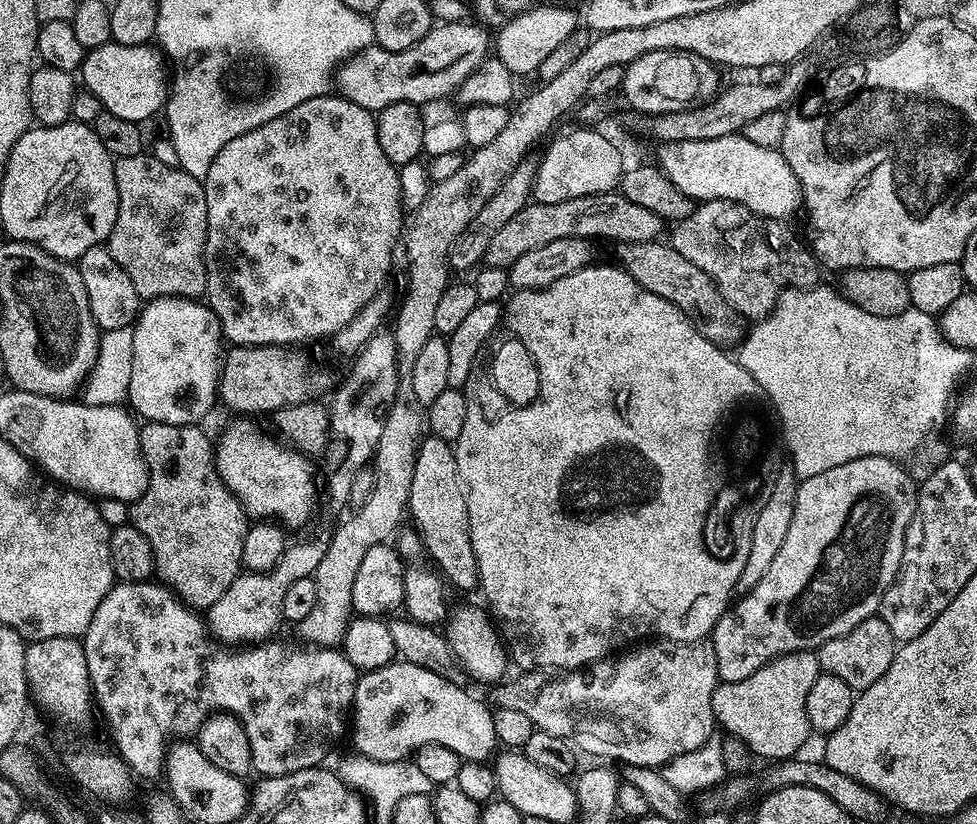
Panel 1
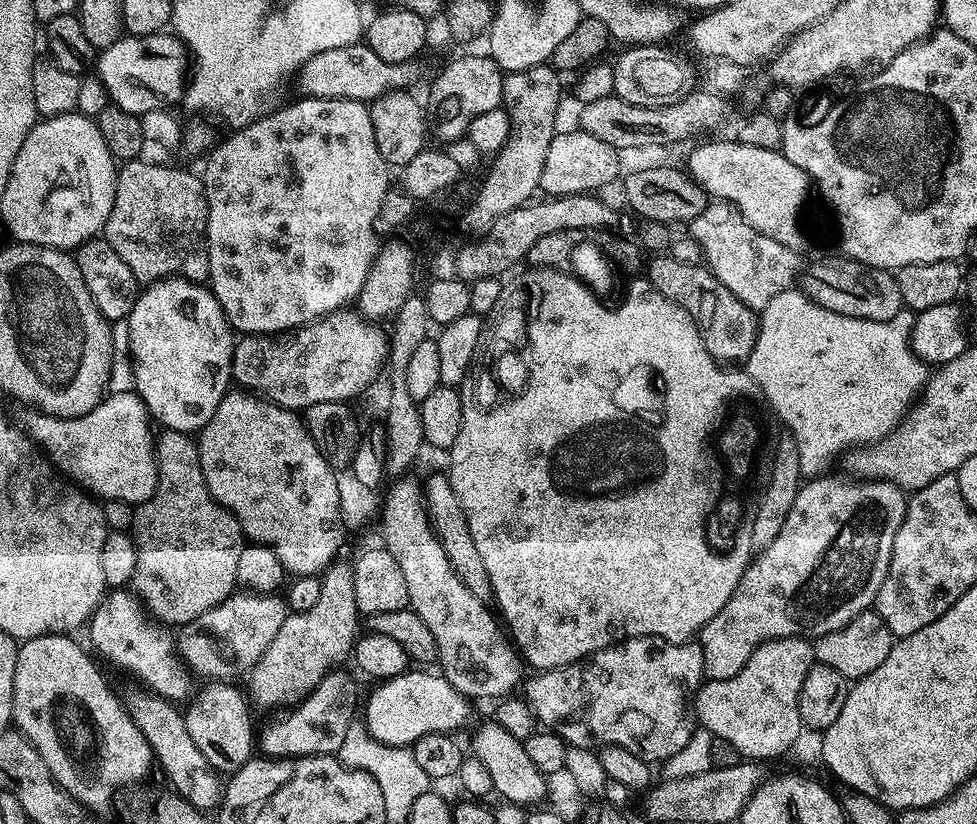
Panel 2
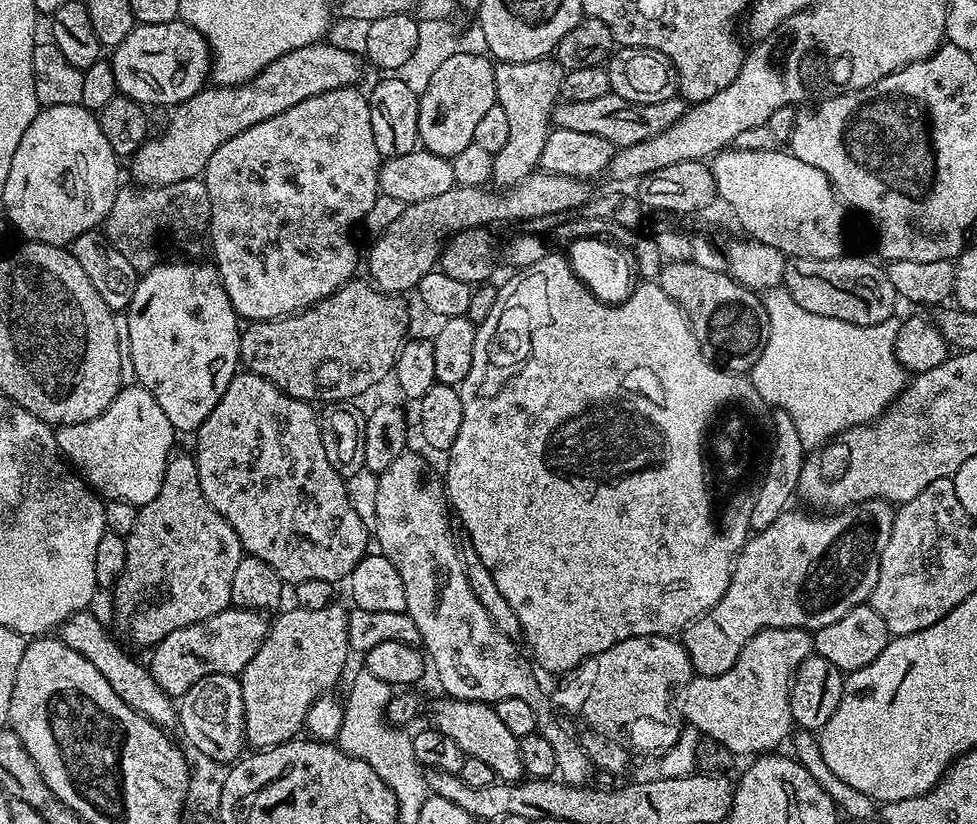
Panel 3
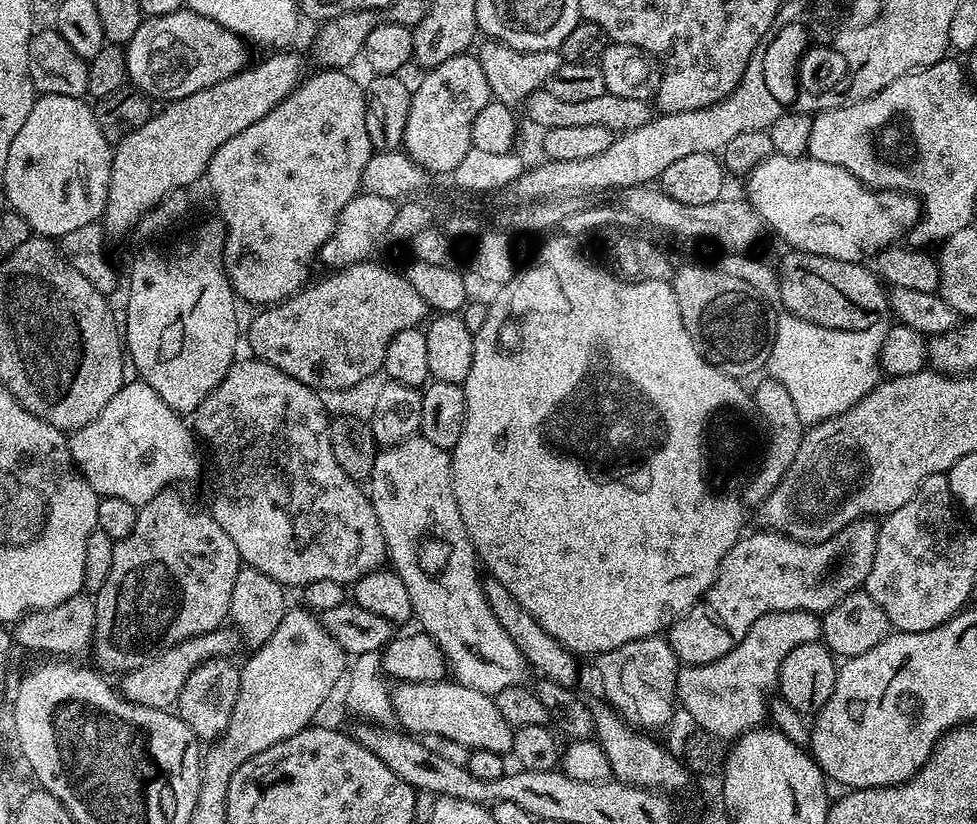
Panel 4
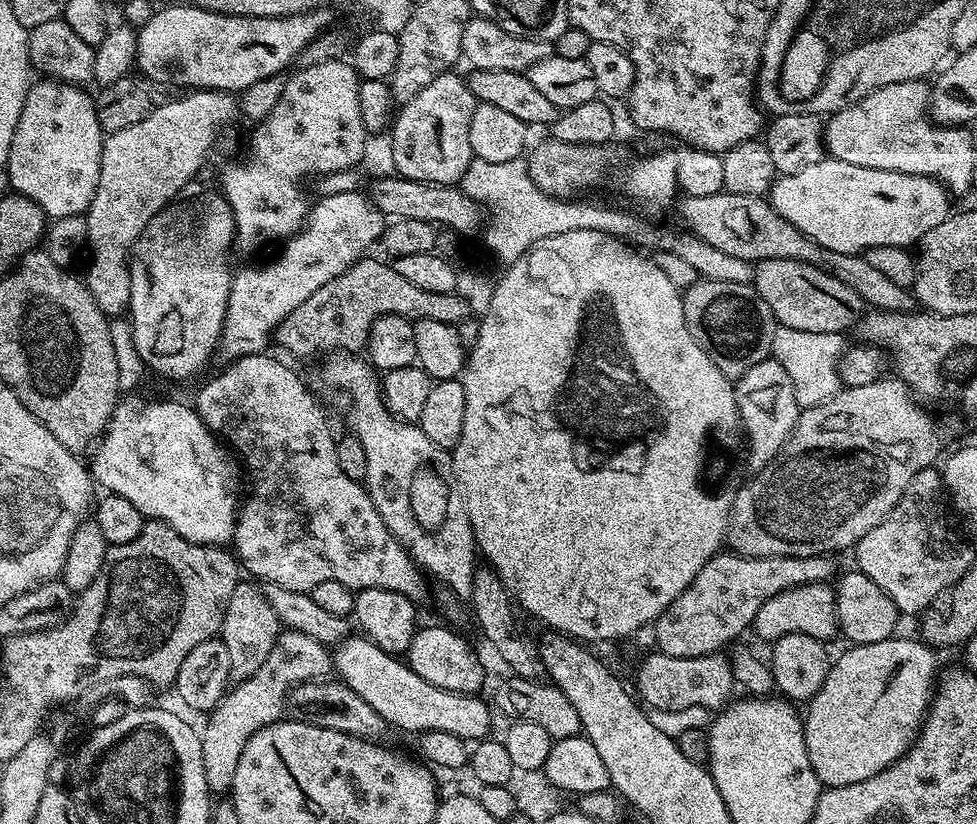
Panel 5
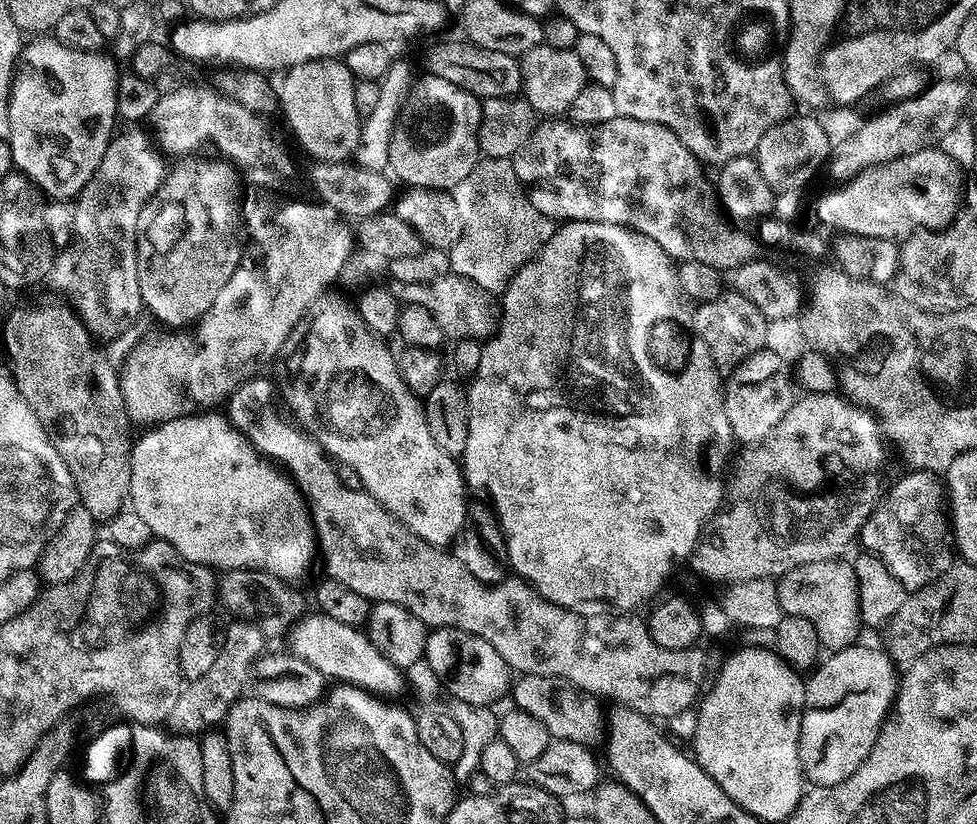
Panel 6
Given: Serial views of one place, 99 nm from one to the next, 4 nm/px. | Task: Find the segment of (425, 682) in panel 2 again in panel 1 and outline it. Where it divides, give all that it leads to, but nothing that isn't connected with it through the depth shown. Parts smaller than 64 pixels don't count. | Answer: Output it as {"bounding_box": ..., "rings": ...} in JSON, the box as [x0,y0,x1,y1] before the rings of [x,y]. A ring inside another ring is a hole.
{"bounding_box":[350,662,498,763],"rings":[[[393,662],[373,672],[363,673],[356,681],[356,698],[350,712],[350,736],[352,732],[355,751],[366,759],[392,763],[395,760],[408,760],[422,746],[437,744],[454,750],[461,761],[491,761],[498,752],[493,709],[460,687],[464,686],[434,674],[434,670],[422,670],[422,666],[403,662]]]}

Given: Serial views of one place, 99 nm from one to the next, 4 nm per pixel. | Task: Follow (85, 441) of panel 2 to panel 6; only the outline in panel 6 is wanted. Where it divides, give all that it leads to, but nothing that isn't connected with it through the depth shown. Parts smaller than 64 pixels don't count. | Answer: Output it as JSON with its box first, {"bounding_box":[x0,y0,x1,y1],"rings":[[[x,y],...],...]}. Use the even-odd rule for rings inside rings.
{"bounding_box":[130,410,310,574],"rings":[[[212,410],[207,414],[197,414],[194,416],[183,416],[177,420],[168,420],[165,424],[158,424],[149,427],[140,437],[135,437],[134,443],[130,448],[130,461],[132,463],[132,486],[130,489],[130,506],[138,513],[146,522],[146,526],[150,526],[153,537],[158,540],[165,540],[170,546],[174,546],[174,550],[178,550],[178,554],[182,554],[182,558],[186,558],[190,562],[198,562],[204,564],[213,570],[219,570],[221,573],[233,572],[239,568],[247,568],[249,570],[263,570],[273,574],[279,573],[280,568],[280,536],[284,536],[284,540],[289,544],[289,548],[284,552],[284,560],[288,564],[304,564],[308,560],[308,548],[304,544],[300,544],[304,540],[304,536],[300,531],[310,524],[310,517],[304,498],[300,495],[295,484],[291,479],[273,461],[260,455],[260,451],[243,436],[234,425],[228,423],[227,415],[221,414],[219,411]]]}

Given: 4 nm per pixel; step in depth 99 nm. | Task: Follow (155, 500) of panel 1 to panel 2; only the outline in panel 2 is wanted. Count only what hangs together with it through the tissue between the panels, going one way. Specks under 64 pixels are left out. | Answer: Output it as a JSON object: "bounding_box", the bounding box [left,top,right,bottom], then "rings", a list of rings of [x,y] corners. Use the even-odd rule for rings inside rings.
{"bounding_box":[131,428,246,626],"rings":[[[173,428],[155,437],[156,489],[150,499],[135,505],[136,517],[131,526],[139,547],[138,566],[131,587],[147,604],[149,611],[167,625],[183,626],[218,606],[237,591],[238,554],[246,546],[244,531],[236,515],[212,497],[202,474],[200,445],[187,432]]]}

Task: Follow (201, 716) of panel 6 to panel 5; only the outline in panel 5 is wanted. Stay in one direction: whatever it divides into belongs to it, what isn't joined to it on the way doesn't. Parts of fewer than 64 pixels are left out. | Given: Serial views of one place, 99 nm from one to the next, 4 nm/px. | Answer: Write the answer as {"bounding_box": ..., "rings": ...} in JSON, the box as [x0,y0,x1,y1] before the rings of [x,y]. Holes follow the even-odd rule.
{"bounding_box":[218,582,282,682],"rings":[[[241,582],[236,585],[234,594],[230,594],[230,602],[226,602],[226,614],[218,633],[218,639],[224,643],[226,650],[230,650],[231,679],[236,682],[250,678],[250,674],[254,674],[254,670],[266,662],[282,631],[278,614],[274,614],[274,606],[270,606],[261,589],[255,583],[252,584]]]}

